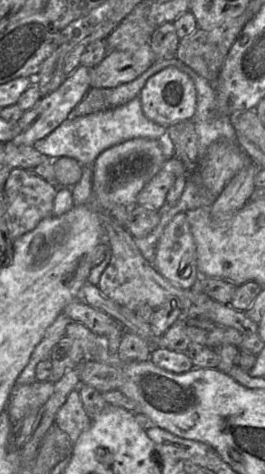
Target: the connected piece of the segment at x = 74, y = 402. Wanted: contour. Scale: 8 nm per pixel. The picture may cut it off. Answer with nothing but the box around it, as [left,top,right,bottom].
[56,390,92,443]

